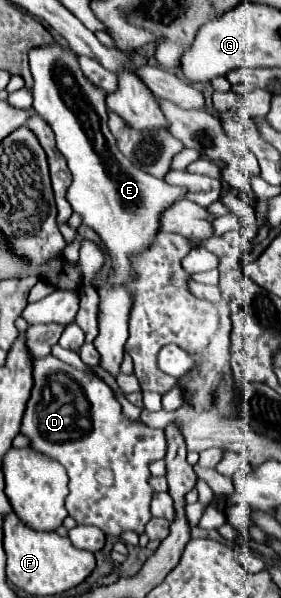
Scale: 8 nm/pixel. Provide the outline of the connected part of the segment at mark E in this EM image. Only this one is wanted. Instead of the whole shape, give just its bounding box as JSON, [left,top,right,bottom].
[30,41,186,377]

